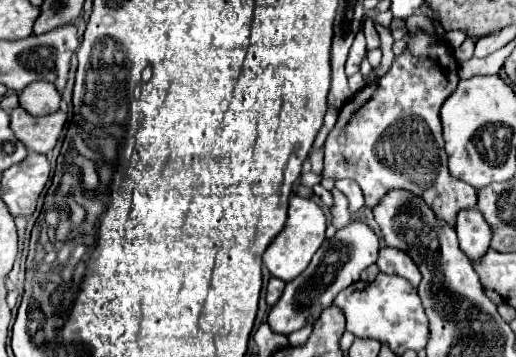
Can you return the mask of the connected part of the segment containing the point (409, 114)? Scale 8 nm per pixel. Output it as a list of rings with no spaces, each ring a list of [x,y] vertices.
[[[417,29],[413,35],[407,37],[407,47],[401,55],[393,59],[391,69],[381,77],[381,81],[373,81],[363,91],[369,91],[369,99],[353,111],[351,119],[341,127],[339,121],[335,129],[329,133],[325,141],[325,169],[323,177],[333,179],[335,177],[351,177],[359,183],[363,195],[365,195],[365,207],[373,209],[381,197],[385,197],[393,189],[403,189],[413,195],[419,195],[439,219],[447,221],[451,227],[455,227],[457,211],[461,209],[473,209],[477,203],[477,191],[461,183],[459,179],[453,179],[449,175],[447,155],[445,155],[445,141],[441,135],[441,119],[439,109],[445,103],[445,99],[457,89],[459,75],[457,75],[457,59],[451,51],[451,47],[433,35],[429,35],[423,29]]]

